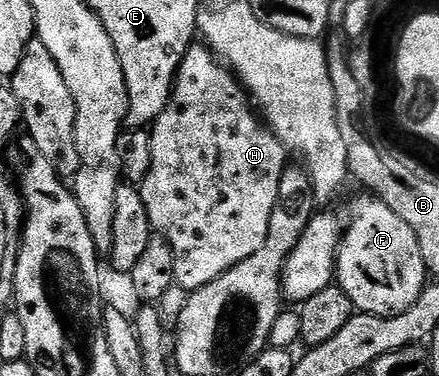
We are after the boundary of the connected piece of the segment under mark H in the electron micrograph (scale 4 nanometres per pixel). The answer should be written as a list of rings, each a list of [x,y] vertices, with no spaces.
[[[194,43],[190,45],[189,50],[187,50],[183,55],[180,67],[177,68],[177,78],[173,80],[173,96],[169,98],[169,101],[167,104],[165,104],[165,110],[160,113],[160,115],[157,117],[157,120],[154,121],[151,126],[151,132],[149,133],[149,168],[145,170],[139,181],[139,188],[143,197],[143,203],[147,207],[147,215],[151,219],[153,228],[156,230],[159,236],[161,236],[162,239],[167,242],[171,251],[173,252],[173,280],[178,286],[182,285],[182,287],[185,288],[185,291],[192,291],[198,289],[199,287],[203,287],[207,283],[211,283],[219,275],[223,275],[227,272],[228,269],[238,265],[238,263],[243,259],[247,259],[251,255],[255,255],[255,251],[261,249],[263,243],[265,242],[267,231],[269,230],[269,224],[271,223],[271,211],[275,211],[275,203],[278,201],[279,197],[279,179],[287,167],[287,160],[285,161],[285,157],[287,158],[287,150],[285,146],[282,145],[281,140],[277,137],[276,132],[274,132],[274,130],[269,127],[264,129],[261,124],[263,124],[262,118],[258,116],[258,114],[251,108],[250,98],[247,96],[245,90],[241,88],[241,82],[238,81],[236,77],[234,77],[233,70],[230,69],[228,65],[218,61],[216,55],[214,55],[214,53],[209,50],[208,45],[204,43]]]

